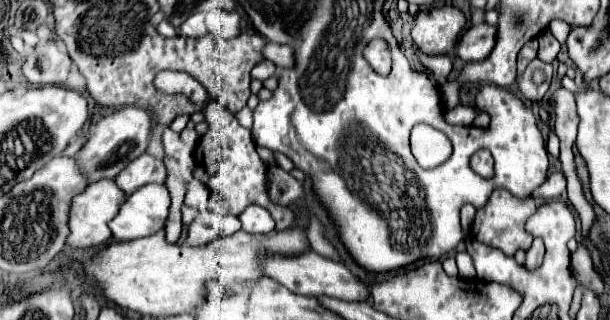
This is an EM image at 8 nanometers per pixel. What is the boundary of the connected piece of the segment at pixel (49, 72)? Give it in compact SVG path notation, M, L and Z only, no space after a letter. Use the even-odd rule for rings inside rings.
M54 37L34 47L34 51L26 57L22 65L22 73L32 85L66 83L70 65L72 61L66 53L64 43L58 37Z

